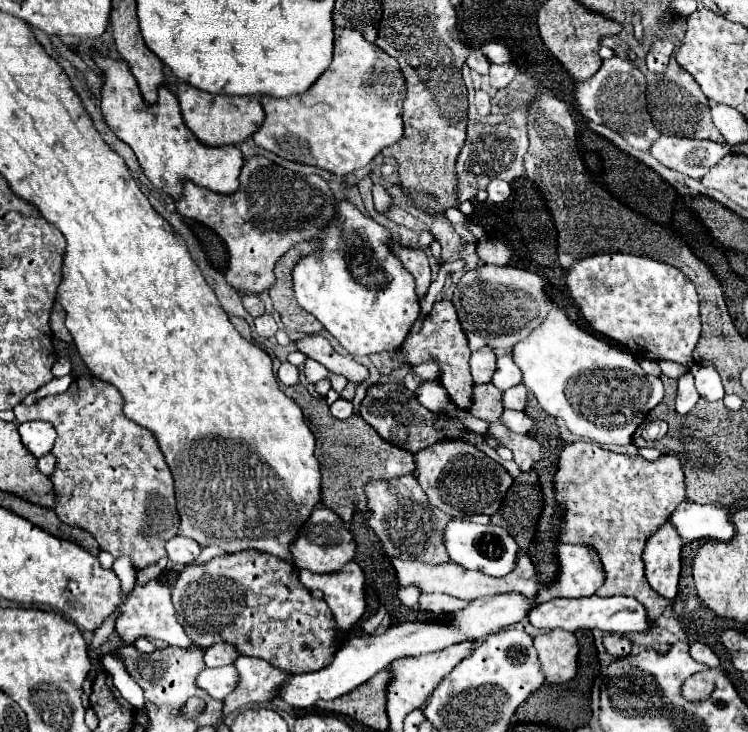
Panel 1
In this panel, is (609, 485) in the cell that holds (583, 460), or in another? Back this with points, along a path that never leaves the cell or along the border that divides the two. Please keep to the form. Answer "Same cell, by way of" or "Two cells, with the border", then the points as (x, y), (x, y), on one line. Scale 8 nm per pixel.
Same cell, by way of (599, 471)

